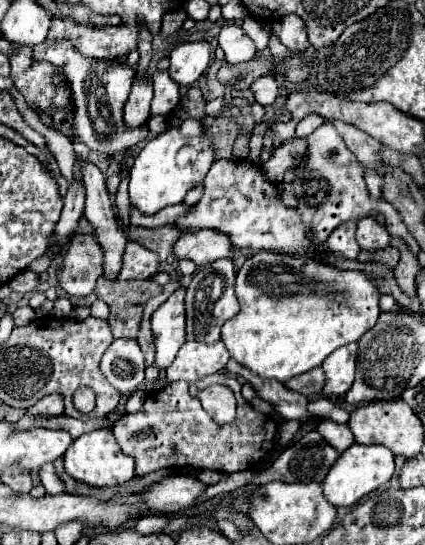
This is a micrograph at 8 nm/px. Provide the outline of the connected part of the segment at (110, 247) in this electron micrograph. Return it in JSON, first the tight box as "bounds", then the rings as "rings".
{"bounds":[75,156,127,280],"rings":[[[75,156],[75,162],[87,190],[85,218],[93,224],[95,236],[105,250],[105,278],[113,280],[121,270],[121,254],[125,250],[127,238],[117,230],[111,198],[105,188],[105,178],[101,170],[81,156]]]}

